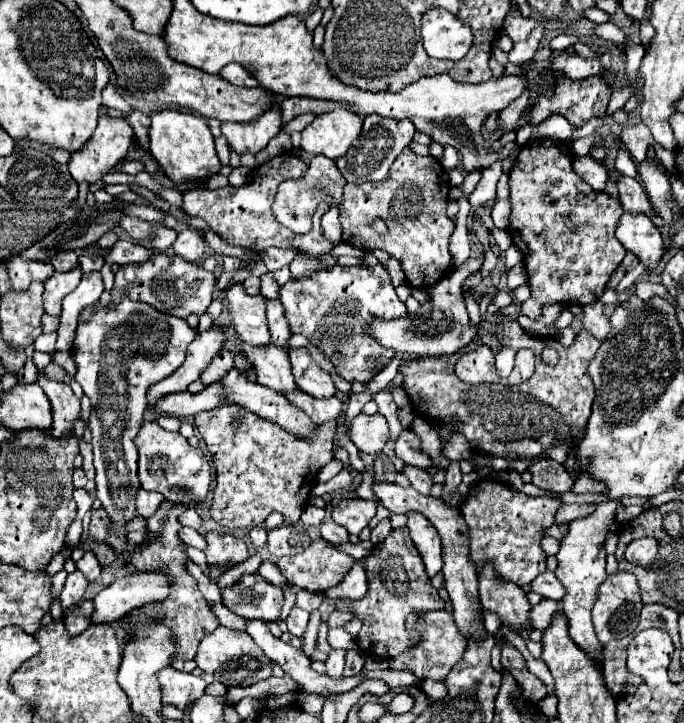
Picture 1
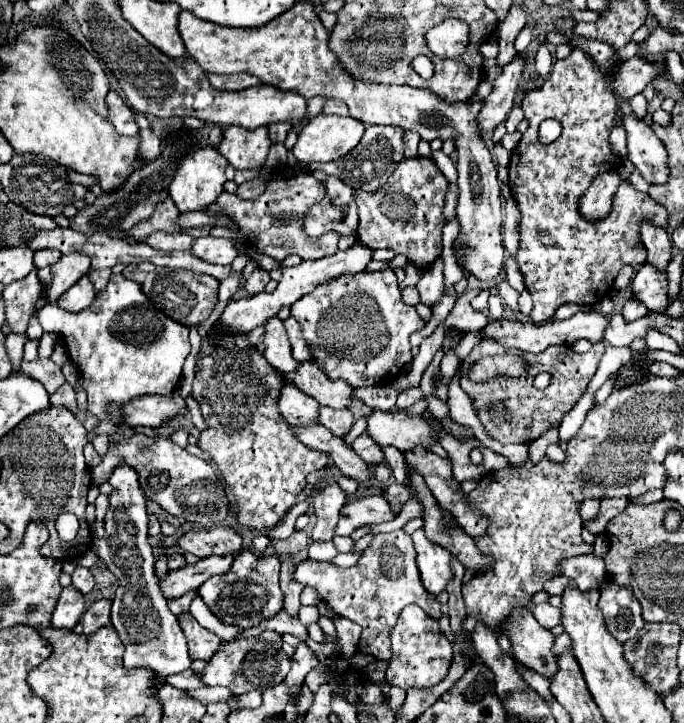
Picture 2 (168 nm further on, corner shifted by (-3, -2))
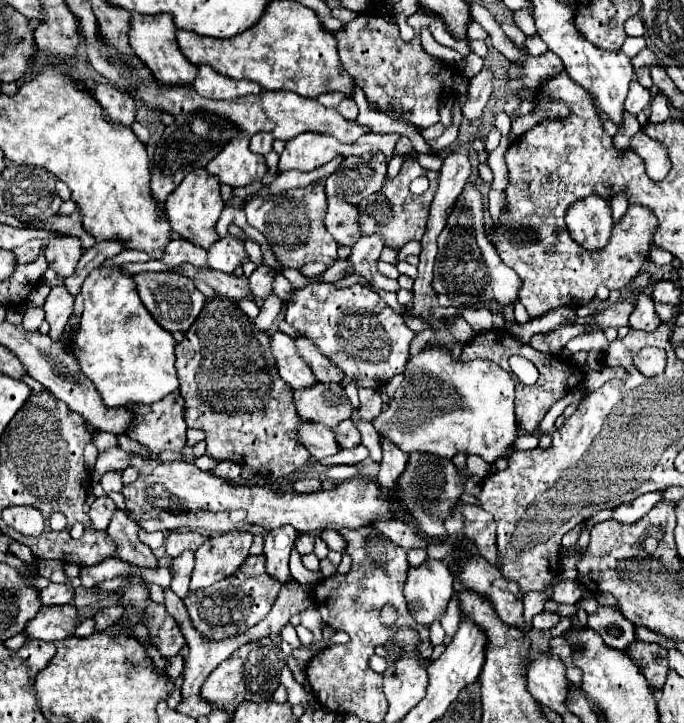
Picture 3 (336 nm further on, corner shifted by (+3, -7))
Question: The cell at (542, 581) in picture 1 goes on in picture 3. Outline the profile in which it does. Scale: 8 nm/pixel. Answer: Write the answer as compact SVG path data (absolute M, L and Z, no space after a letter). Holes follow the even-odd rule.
M562 580L552 594L552 600L560 602L560 604L576 604L582 596L582 584L580 582L572 582L572 580Z

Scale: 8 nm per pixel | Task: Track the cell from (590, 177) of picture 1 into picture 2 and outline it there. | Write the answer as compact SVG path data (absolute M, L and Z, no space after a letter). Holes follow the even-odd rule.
M606 171L604 175L598 175L580 199L580 213L592 221L606 217L612 205L612 197L620 183L622 179L618 171Z

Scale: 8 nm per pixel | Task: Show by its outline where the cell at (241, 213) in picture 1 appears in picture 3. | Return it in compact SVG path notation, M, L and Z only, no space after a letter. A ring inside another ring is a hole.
M316 182L306 188L286 190L274 196L254 196L244 206L248 224L264 234L266 242L274 250L278 262L284 268L302 268L308 262L324 262L326 266L338 260L338 242L326 232L322 220L326 216L326 194L324 184Z

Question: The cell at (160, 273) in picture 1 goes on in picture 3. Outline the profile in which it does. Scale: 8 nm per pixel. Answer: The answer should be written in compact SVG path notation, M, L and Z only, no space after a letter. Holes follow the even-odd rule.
M142 272L134 276L138 294L152 314L152 318L168 332L186 332L190 324L198 318L200 310L206 304L206 296L196 290L194 282L182 274L160 274L160 272Z

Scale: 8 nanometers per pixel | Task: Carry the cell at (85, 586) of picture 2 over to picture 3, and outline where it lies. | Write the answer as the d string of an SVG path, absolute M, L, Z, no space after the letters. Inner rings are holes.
M48 584L46 588L40 590L38 598L42 606L60 606L60 604L72 602L74 592L66 584Z

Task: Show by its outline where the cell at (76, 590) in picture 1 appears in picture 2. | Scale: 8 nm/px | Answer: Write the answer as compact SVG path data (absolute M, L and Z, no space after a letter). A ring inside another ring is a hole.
M64 587L62 595L58 599L58 605L52 613L52 627L64 627L64 629L72 629L80 615L86 609L86 599L84 595L80 595L80 591L76 591L76 587Z

